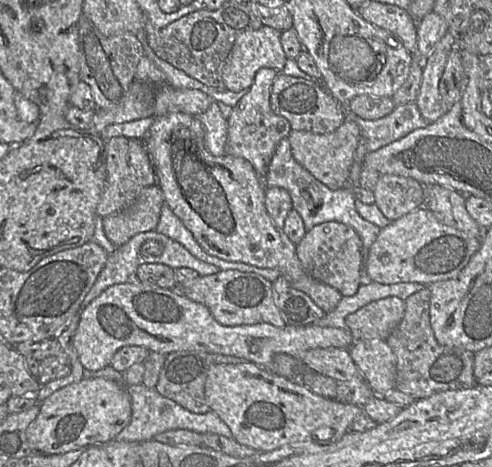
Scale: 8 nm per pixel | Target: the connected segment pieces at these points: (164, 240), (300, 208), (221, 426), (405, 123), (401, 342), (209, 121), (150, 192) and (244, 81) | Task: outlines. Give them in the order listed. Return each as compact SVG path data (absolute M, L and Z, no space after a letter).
M154 231L154 236L145 239L145 241L147 240L157 240L161 242L164 246L164 251L160 256L156 257L141 254L142 243L140 245L139 254L141 255L143 263L161 263L173 269L191 268L197 271L200 276L208 276L222 271L217 266L196 258L182 244L162 233Z
M287 138L283 139L277 146L267 174L262 176L261 179L265 187L280 187L289 192L293 209L302 217L307 231L324 222L336 221L344 223L355 229L361 237L364 251L367 252L382 230L360 216L355 208L358 200L354 197L350 188L343 187L331 190L302 167L293 158Z
M111 365L102 368L101 370L86 373L84 378L97 378L113 380L126 387L131 398L131 421L121 430L116 436L116 440L143 442L154 440L155 436L174 429L188 429L200 434L215 433L228 438L232 438L232 432L229 426L213 411L207 413L194 413L172 399L161 395L156 388L147 388L142 384L128 385L125 382L124 374L115 370Z
M415 102L397 106L389 115L377 120L365 120L351 112L343 104L345 118L356 122L366 139L367 152L376 151L410 132L426 127L429 123L422 117Z
M428 288L417 291L405 299L405 313L399 325L385 340L396 357L395 389L416 400L447 390L468 389L476 385L474 378L475 353L458 347L438 343L430 324Z
M213 101L206 112L195 117L206 132L206 147L209 152L216 157L228 155L226 152L228 120L222 115L219 104Z
M159 186L145 187L129 207L103 218L107 238L118 248L138 233L154 231L164 205L164 195Z
M262 26L257 30L246 31L238 36L222 71L225 90L246 92L254 82L255 75L261 68L272 68L282 73L287 56L280 41L281 31Z

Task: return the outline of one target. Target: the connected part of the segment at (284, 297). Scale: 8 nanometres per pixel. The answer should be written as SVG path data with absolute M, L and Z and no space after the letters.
M281 275L272 282L273 298L288 326L306 326L322 319L323 311L306 293L292 287Z

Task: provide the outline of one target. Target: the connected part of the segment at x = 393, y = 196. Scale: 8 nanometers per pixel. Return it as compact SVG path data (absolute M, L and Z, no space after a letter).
M382 174L373 189L375 204L386 218L395 221L421 207L425 186L411 178Z

